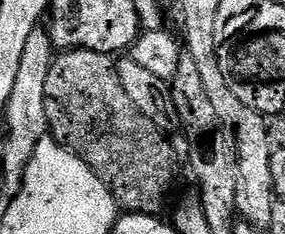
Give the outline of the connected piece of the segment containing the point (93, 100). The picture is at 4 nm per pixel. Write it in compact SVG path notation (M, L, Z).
M66 50L65 67L58 66L52 80L47 106L49 108L48 134L61 146L73 151L81 160L93 168L93 172L105 183L113 194L118 208L125 213L138 215L162 214L165 202L173 191L177 179L177 151L166 132L160 131L146 115L135 109L135 101L127 97L123 81L119 81L114 56L83 50Z

